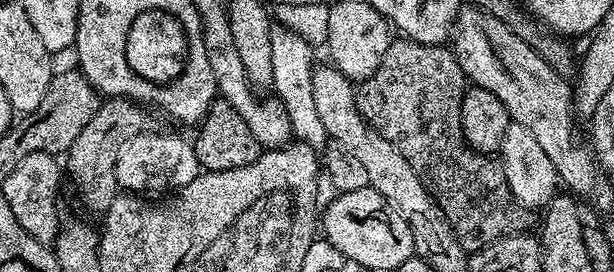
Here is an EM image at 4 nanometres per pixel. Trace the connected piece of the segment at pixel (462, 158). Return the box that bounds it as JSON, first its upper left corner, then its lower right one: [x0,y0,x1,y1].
[355,42,533,251]

